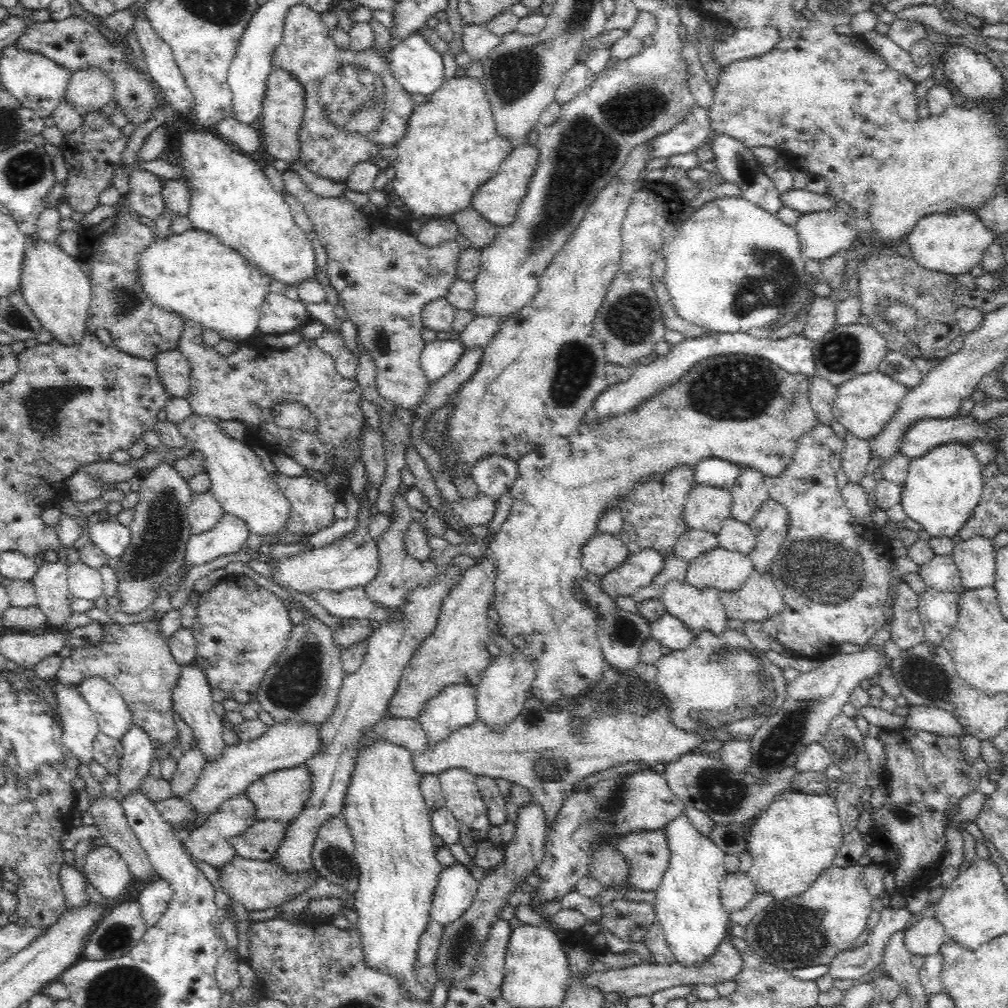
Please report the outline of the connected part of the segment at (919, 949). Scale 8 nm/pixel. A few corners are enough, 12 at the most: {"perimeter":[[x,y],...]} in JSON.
{"perimeter":[[923,917],[905,932],[912,956],[939,953],[948,940],[934,917]]}

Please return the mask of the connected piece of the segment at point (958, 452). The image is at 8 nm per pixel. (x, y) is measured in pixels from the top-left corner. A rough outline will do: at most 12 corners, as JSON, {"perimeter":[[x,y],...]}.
{"perimeter":[[961,443],[910,459],[906,515],[952,538],[975,512],[982,464]]}

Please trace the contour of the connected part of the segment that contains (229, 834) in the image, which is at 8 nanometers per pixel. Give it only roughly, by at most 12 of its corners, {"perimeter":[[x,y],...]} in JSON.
{"perimeter":[[232,796],[181,839],[191,858],[224,866],[230,839],[255,820],[254,803]]}

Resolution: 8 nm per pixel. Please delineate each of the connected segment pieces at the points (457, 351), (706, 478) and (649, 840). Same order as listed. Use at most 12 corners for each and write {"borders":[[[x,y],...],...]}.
{"borders":[[[459,340],[425,343],[421,368],[430,383],[462,356]],[[706,458],[696,467],[696,485],[729,490],[742,466]],[[663,829],[622,835],[623,887],[655,891],[669,865]]]}

